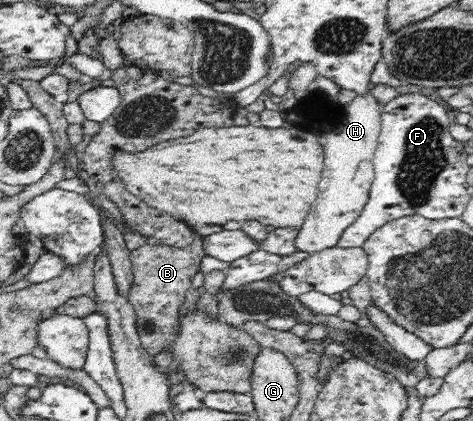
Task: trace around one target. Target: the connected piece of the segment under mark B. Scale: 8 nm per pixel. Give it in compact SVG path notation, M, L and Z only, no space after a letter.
M196 231L194 241L184 249L148 242L131 250L134 283L127 299L133 305L137 317L141 345L150 355L172 349L172 365L188 378L194 388L205 393L250 392L253 365L261 349L258 342L242 327L219 322L204 312L193 311L184 317L178 312L190 289L191 278L198 272L202 258L206 256L201 239L204 234L205 231Z

